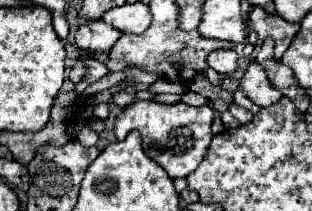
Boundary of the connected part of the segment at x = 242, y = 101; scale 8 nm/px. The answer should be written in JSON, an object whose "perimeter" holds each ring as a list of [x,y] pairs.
{"perimeter":[[[238,89],[234,93],[233,102],[235,102],[235,104],[237,104],[238,106],[249,110],[253,114],[256,114],[260,111],[260,108],[253,102],[251,102],[251,100],[249,100],[240,89]]]}

